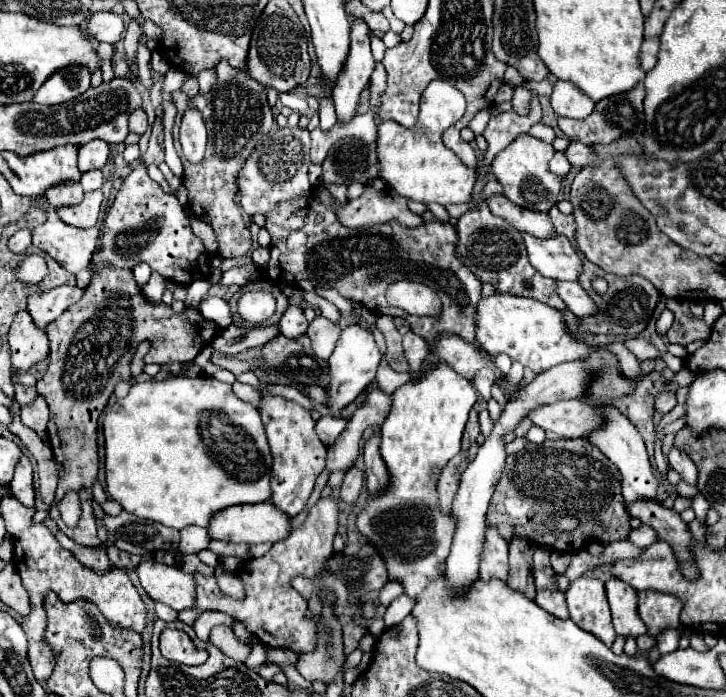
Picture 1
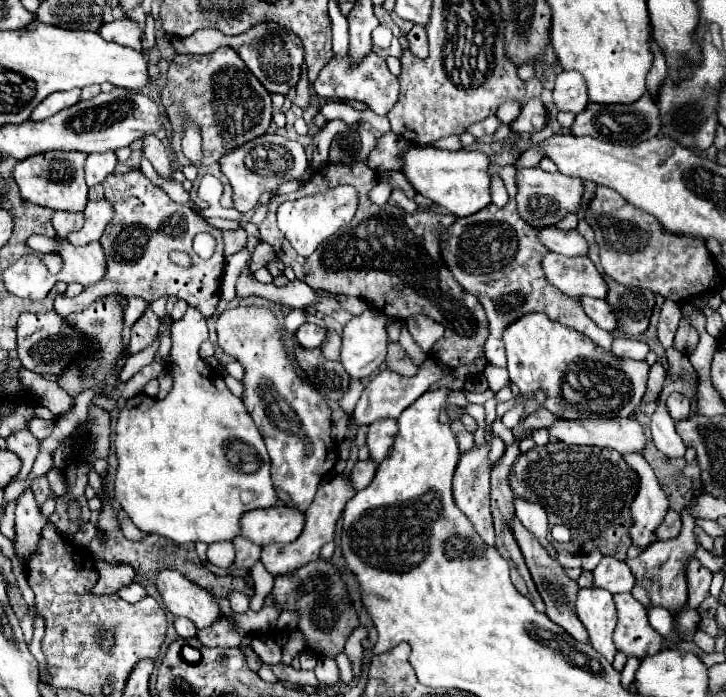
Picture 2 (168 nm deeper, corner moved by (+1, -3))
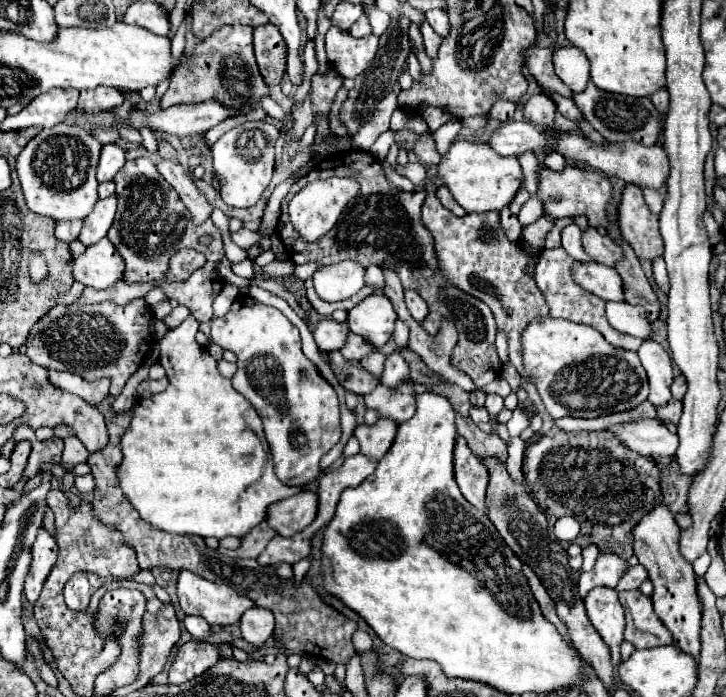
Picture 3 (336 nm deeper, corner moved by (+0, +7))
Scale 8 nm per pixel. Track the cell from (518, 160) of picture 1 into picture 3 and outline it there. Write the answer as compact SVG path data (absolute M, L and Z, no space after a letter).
M566 164L564 170L556 172L546 166L540 166L538 170L538 190L536 198L542 202L542 210L550 218L570 218L570 216L588 216L588 224L592 228L606 226L606 204L610 200L612 186L606 176L584 170L574 164Z

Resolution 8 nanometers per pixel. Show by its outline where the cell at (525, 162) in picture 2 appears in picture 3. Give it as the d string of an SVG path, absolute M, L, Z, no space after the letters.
M456 140L438 164L438 180L452 192L454 200L466 212L502 210L520 188L522 168L518 158L498 156L488 142Z

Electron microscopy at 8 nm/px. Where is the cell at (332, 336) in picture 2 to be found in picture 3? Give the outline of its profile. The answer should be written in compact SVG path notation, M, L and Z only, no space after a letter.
M348 334L348 338L346 338L346 344L340 348L340 352L342 352L342 356L346 358L346 360L362 360L368 352L372 352L374 348L372 346L366 346L366 342L362 342L362 338L358 338L356 334Z

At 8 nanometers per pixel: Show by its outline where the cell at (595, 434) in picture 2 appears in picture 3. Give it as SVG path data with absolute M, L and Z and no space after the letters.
M640 418L626 424L608 428L620 442L640 456L674 456L678 448L678 436L672 434L660 420Z

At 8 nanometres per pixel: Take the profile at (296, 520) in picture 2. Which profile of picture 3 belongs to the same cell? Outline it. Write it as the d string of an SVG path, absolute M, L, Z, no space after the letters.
M302 490L286 500L280 500L268 506L266 522L280 536L294 536L314 520L316 510L318 510L316 494Z

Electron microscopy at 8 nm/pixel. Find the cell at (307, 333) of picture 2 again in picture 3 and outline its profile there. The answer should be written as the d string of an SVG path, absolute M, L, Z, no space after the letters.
M330 318L330 320L320 320L318 324L314 324L312 334L314 334L318 348L324 352L330 352L330 350L342 348L342 342L346 340L348 328Z

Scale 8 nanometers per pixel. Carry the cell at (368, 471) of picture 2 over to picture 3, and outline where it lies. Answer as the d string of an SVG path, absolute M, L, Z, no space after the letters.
M378 420L372 426L358 426L354 436L360 442L360 454L368 456L370 460L380 460L394 442L396 436L396 422L382 422Z

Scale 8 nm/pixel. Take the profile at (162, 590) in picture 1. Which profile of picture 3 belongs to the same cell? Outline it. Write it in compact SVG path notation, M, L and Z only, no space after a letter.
M180 570L178 574L178 584L176 584L176 594L178 594L178 602L180 608L184 610L184 614L196 614L202 616L210 626L232 626L238 624L242 614L252 608L254 604L238 594L236 590L230 590L230 586L222 586L222 584L214 584L190 570Z

